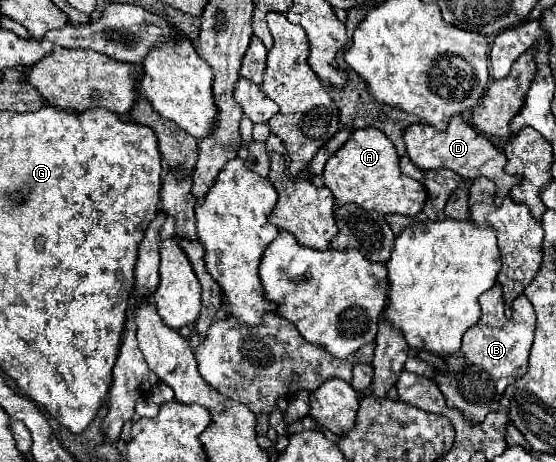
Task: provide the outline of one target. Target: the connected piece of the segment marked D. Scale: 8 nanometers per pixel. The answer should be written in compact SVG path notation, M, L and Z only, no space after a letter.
M454 116L444 132L440 132L428 124L412 124L404 132L404 142L406 142L410 160L418 168L422 168L422 170L448 168L448 170L460 174L462 178L472 178L472 180L478 176L486 176L488 180L492 180L496 184L496 192L498 192L500 200L504 196L508 196L510 188L516 184L516 178L504 172L506 156L502 152L498 152L496 146L486 136L482 136L476 128L472 128L468 122L464 122L462 116Z

